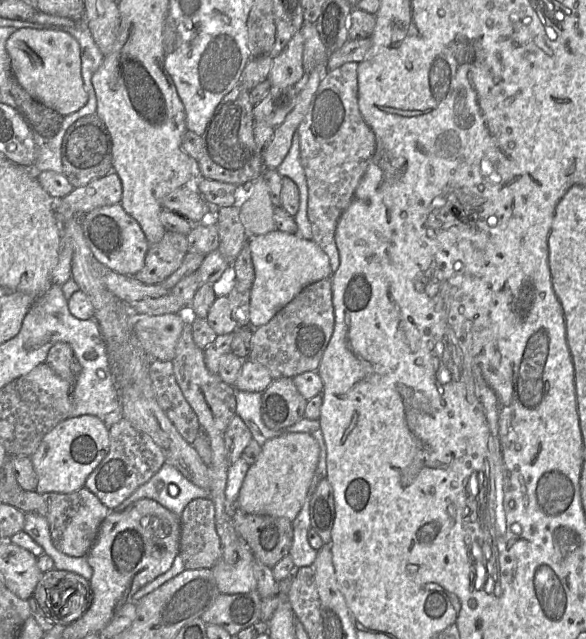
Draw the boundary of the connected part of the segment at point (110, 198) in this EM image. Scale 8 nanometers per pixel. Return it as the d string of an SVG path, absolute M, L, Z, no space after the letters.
M111 172L104 177L96 179L89 184L74 189L70 194L62 199L56 199L55 201L55 213L59 224L64 225L67 221L82 215L99 207L110 206L121 203L123 195L122 181L119 175L115 172Z

